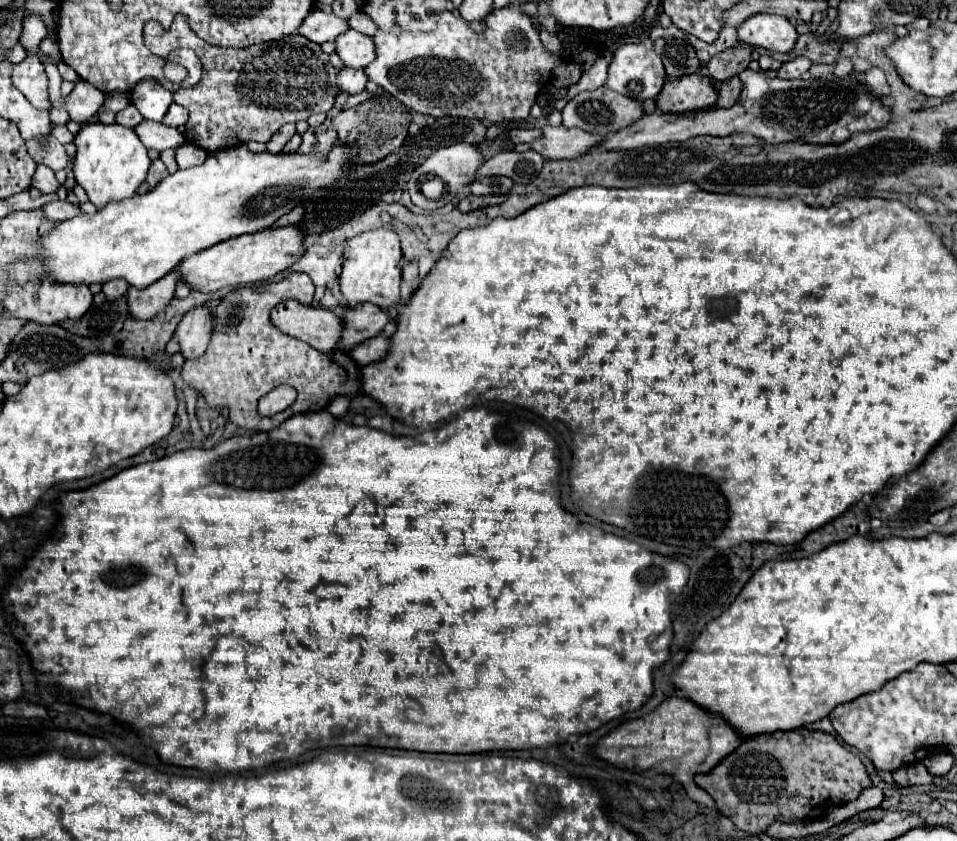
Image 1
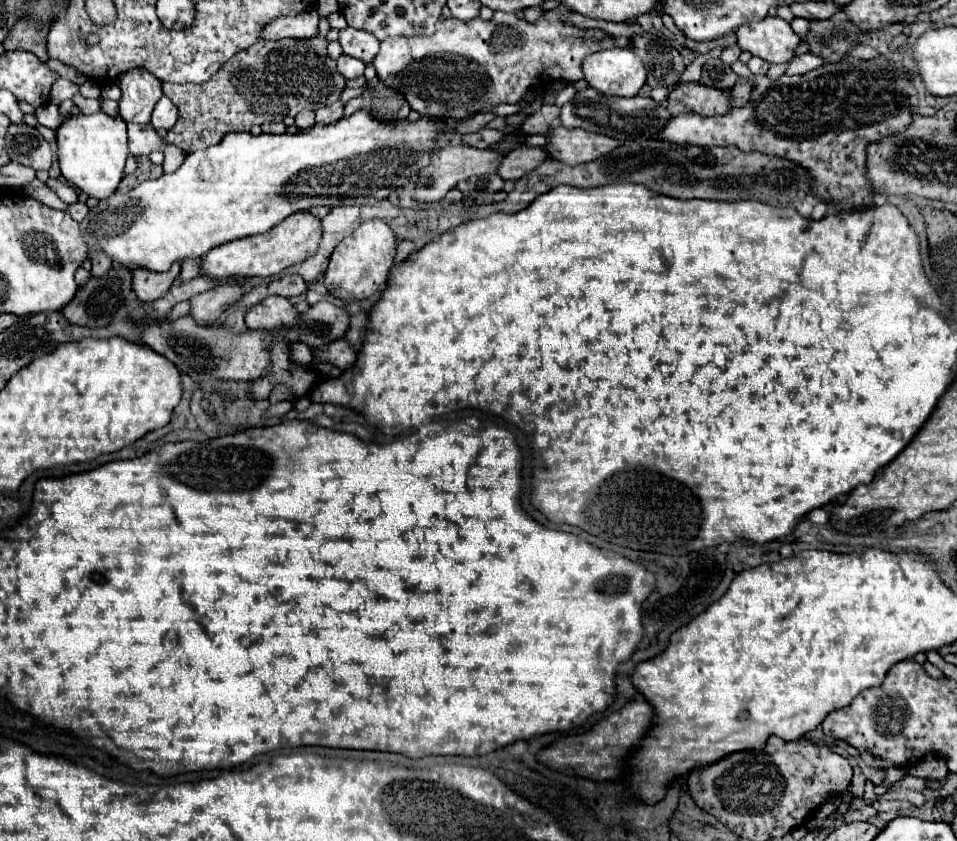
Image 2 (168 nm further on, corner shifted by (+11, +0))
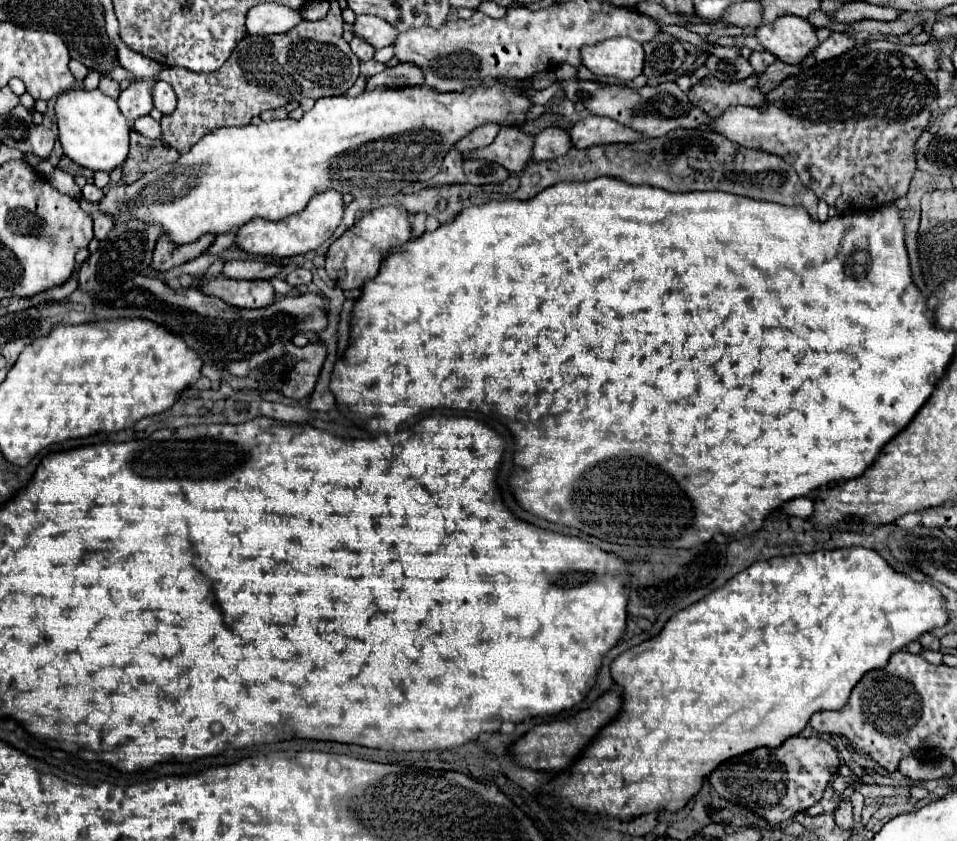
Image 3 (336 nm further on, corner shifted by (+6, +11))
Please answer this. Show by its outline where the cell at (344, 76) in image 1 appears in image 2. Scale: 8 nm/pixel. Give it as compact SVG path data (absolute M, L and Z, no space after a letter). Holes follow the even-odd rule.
M342 54L336 62L338 62L338 70L342 72L342 76L346 76L346 80L360 78L364 74L364 68L366 68L366 64L362 60L346 56L346 54Z

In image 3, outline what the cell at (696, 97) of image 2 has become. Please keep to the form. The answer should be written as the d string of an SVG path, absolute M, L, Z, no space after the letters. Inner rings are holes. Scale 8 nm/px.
M757 75L739 83L725 83L717 77L703 77L689 89L691 103L709 117L721 115L731 105L763 105L765 95L757 89Z

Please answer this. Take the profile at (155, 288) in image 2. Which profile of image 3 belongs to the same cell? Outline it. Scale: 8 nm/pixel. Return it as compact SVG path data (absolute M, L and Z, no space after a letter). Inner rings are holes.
M203 235L199 241L187 243L187 245L173 245L173 241L169 237L159 237L155 251L153 251L153 261L151 267L159 273L169 271L171 267L183 265L195 257L199 257L201 253L205 253L209 249L209 245L213 243L215 235Z

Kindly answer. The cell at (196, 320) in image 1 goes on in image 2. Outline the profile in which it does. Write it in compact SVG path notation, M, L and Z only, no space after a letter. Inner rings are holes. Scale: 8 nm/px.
M228 282L226 284L218 284L212 290L206 290L202 294L196 294L190 300L192 302L190 314L196 318L198 324L212 324L242 294L244 294L244 288L240 284L228 284Z

